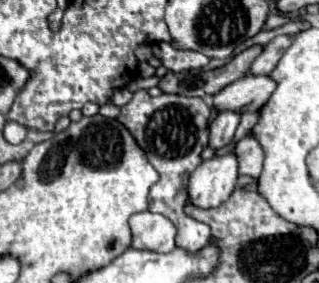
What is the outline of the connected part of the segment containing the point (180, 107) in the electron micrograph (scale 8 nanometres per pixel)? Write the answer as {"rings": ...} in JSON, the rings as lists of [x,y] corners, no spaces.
{"rings":[[[146,90],[134,92],[132,100],[120,108],[118,122],[124,124],[140,148],[144,148],[150,164],[160,172],[158,184],[150,188],[150,210],[168,216],[176,228],[176,246],[186,252],[198,252],[210,238],[208,226],[188,218],[182,208],[188,202],[188,180],[196,166],[202,162],[202,150],[208,146],[208,118],[210,106],[202,98],[190,98],[182,94],[160,94],[152,98]]]}

